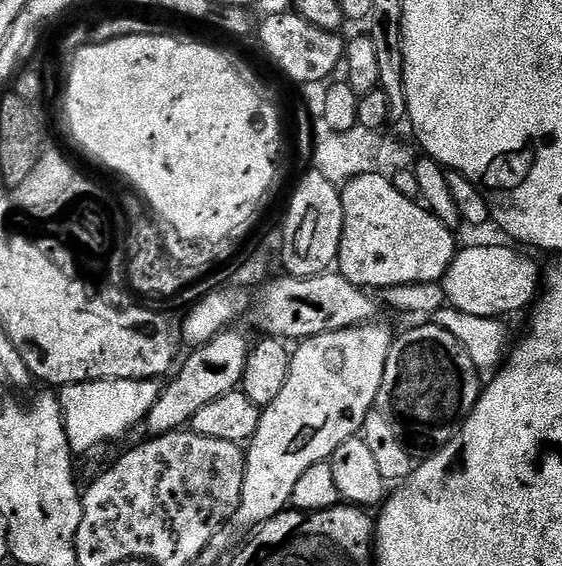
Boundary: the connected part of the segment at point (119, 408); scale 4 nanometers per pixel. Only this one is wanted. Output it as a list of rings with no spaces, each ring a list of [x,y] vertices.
[[[94,380],[62,385],[58,393],[59,405],[63,408],[63,421],[72,453],[91,452],[94,448],[109,443],[110,440],[121,439],[126,432],[133,431],[138,424],[140,427],[146,421],[149,410],[153,410],[160,391],[159,380]]]

